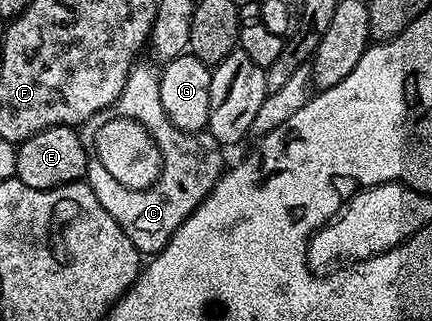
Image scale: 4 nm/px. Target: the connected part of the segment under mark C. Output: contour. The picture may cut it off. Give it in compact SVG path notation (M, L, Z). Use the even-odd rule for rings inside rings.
M132 64L131 73L127 75L127 81L116 99L119 106L111 104L103 111L107 118L113 118L113 122L131 122L131 130L147 133L149 142L155 147L155 154L159 154L157 167L150 173L152 176L148 178L147 184L130 188L126 179L109 176L105 160L93 160L93 141L97 139L97 133L101 134L103 124L95 124L94 119L89 119L81 125L83 149L87 155L86 183L91 185L101 206L113 214L113 222L125 230L125 238L133 242L140 254L154 254L165 247L177 226L181 226L181 222L211 193L225 171L224 149L210 132L186 132L169 122L159 97L161 74L154 68L156 65L151 64Z

